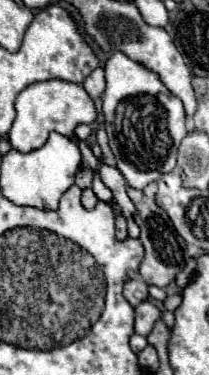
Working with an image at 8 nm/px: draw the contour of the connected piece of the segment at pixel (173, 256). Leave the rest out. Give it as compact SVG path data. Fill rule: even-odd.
M128 189L128 195L130 199L136 203L136 215L134 215L134 221L138 223L138 227L142 229L142 235L140 235L140 241L146 249L146 255L144 255L144 261L140 265L140 275L142 279L148 283L148 285L158 285L158 287L166 287L168 283L174 281L174 275L184 269L186 265L186 257L184 257L184 249L182 249L182 239L180 235L176 233L170 217L164 213L164 209L160 209L156 205L154 199L148 199L144 197L142 191L138 189Z

